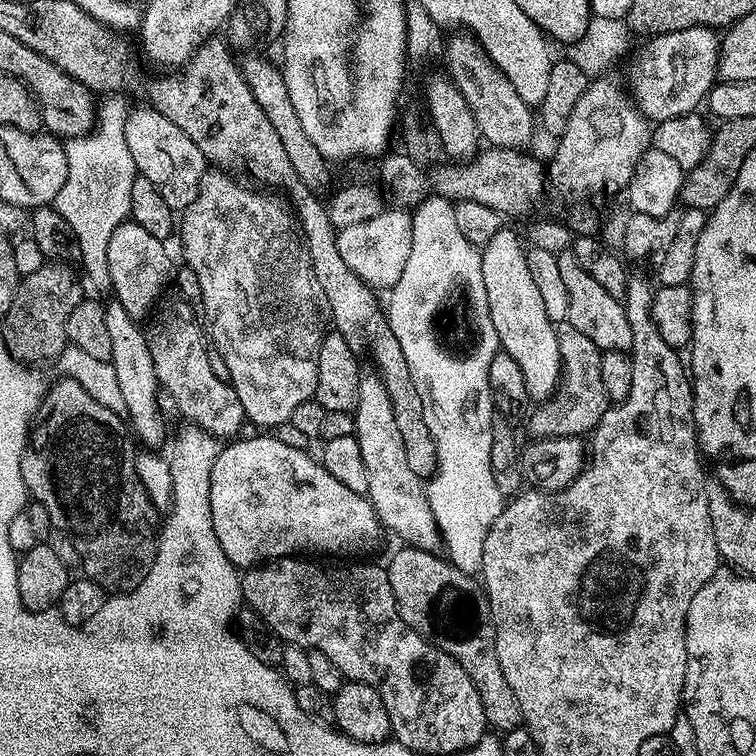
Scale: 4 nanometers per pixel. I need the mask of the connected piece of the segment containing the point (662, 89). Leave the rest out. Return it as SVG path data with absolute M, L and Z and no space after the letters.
M690 26L686 30L674 30L661 36L653 36L645 43L648 45L633 58L632 65L628 68L628 76L632 79L630 95L649 121L659 122L684 116L687 112L697 111L707 101L708 91L718 80L721 41L717 29Z

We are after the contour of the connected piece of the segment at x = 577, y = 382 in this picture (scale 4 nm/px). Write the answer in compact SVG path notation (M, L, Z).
M570 323L556 325L558 354L560 355L560 384L556 393L536 413L531 413L528 428L536 438L546 436L578 436L591 433L598 426L602 414L610 406L606 385L602 382L602 353L586 334L574 330Z

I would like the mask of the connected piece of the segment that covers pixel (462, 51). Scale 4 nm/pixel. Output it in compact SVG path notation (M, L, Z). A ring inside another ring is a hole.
M471 34L449 35L446 40L448 72L456 88L466 98L476 119L481 137L493 148L527 149L532 140L533 109L514 90L514 86L496 69L484 47Z

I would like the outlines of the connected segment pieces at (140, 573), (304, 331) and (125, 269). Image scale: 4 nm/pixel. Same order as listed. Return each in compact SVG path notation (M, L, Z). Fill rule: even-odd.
M63 379L53 388L51 385L40 401L40 417L30 429L30 443L20 463L24 485L32 498L41 495L40 488L48 488L46 503L52 523L57 529L68 531L87 579L108 594L132 592L146 578L158 543L158 509L150 502L136 473L138 444L119 411L116 413L114 407L95 400L77 380Z
M224 170L205 171L203 180L200 181L200 193L198 198L189 208L183 209L182 219L178 224L178 240L184 247L183 263L194 274L198 274L198 286L202 286L202 316L206 321L206 332L210 337L211 347L215 355L220 355L219 363L228 367L227 379L232 388L238 394L238 402L242 402L242 410L249 421L257 424L260 430L274 430L279 424L287 425L291 421L294 410L302 406L302 402L313 399L316 395L316 383L318 382L318 350L322 346L322 338L330 328L330 309L326 294L322 294L322 286L314 274L314 266L310 266L310 254L304 246L301 233L298 231L297 221L293 213L287 207L283 208L272 196L263 196L255 187L243 188L236 180L231 180L229 173Z
M135 222L120 224L110 238L108 269L112 279L111 291L115 300L126 306L126 314L130 314L137 322L143 321L157 307L156 299L163 294L164 287L173 279L172 260L164 248L167 248L165 241L154 238L154 234L142 230L142 226Z

